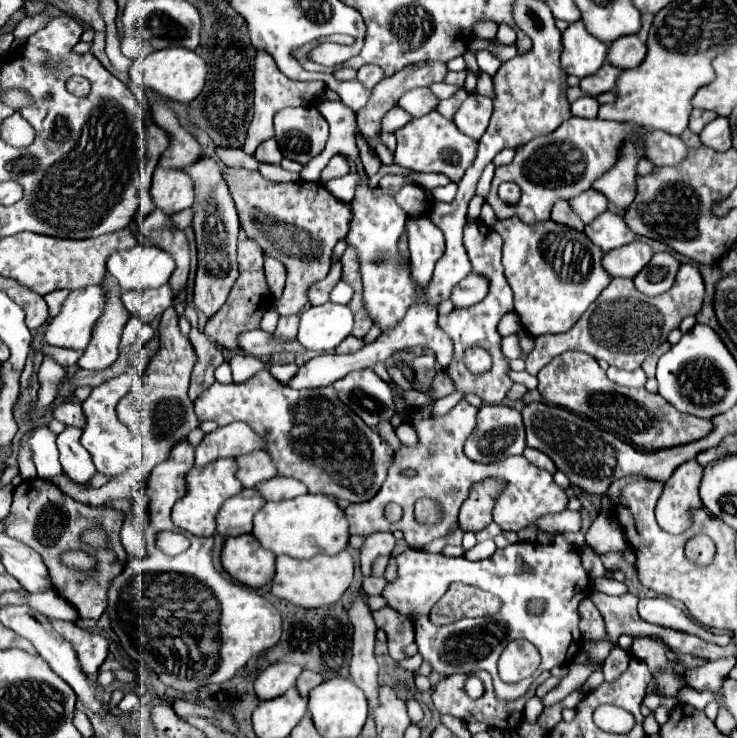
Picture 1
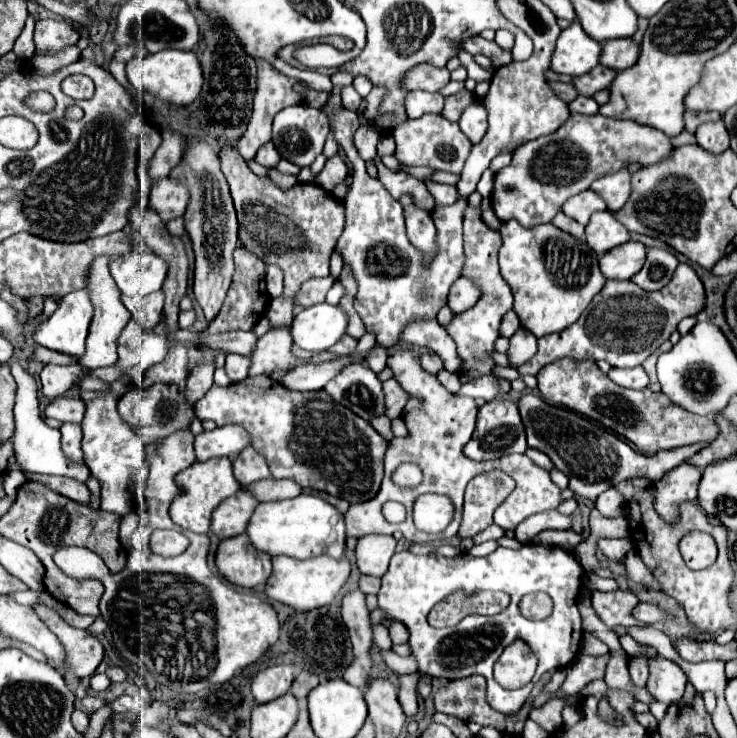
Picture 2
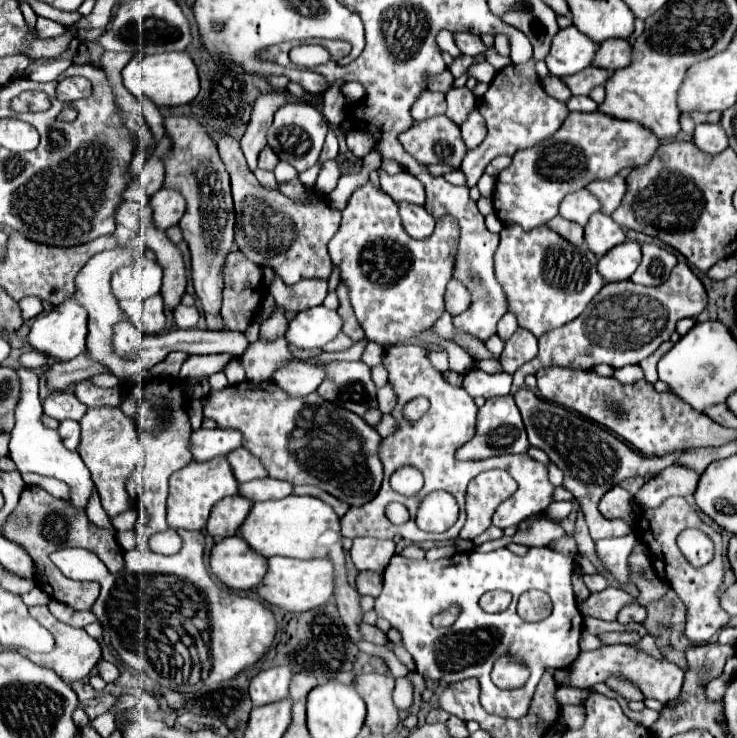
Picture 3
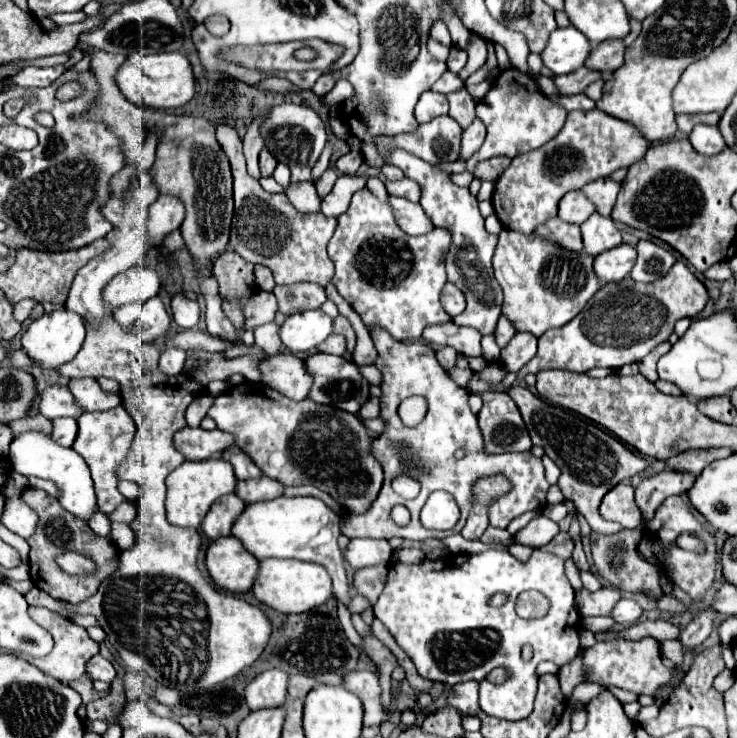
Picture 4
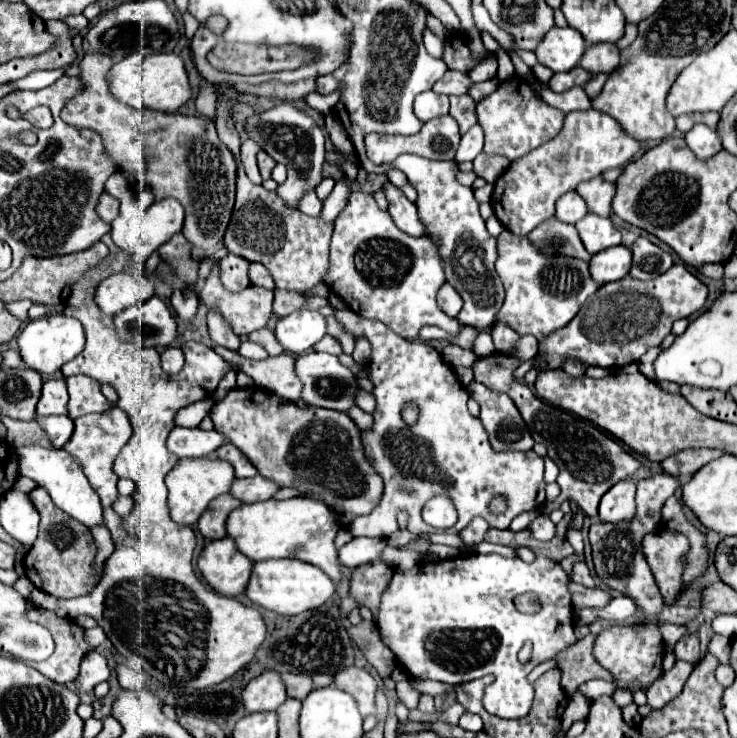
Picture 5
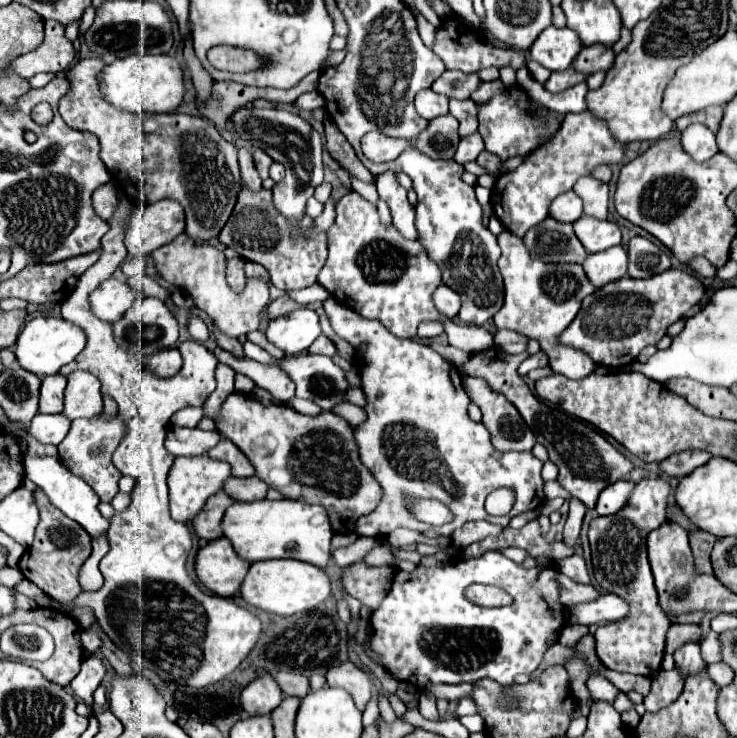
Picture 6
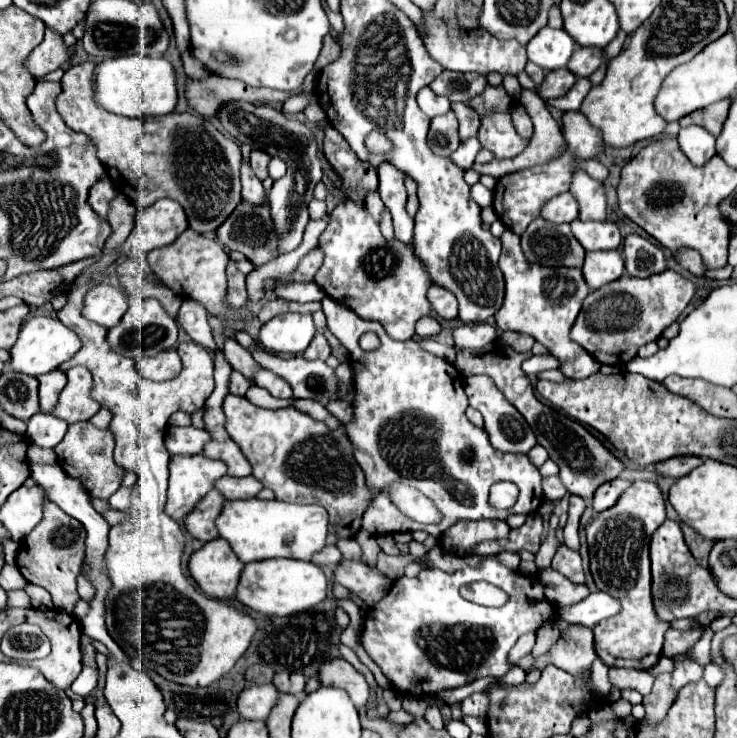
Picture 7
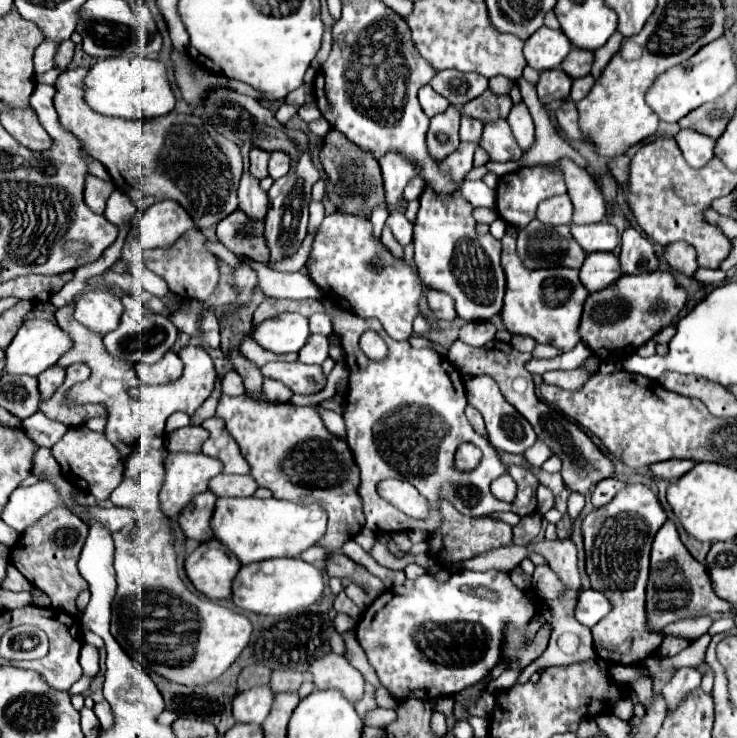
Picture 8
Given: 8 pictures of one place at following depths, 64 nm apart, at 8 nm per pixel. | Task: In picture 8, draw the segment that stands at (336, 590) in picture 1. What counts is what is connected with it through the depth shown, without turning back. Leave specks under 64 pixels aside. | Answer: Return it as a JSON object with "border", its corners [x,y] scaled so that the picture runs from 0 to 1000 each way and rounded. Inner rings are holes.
{"border":[[[369,756],[328,767],[315,789],[315,816],[336,829],[358,835],[388,835],[407,824],[415,824],[437,808],[440,783],[437,772],[407,756]]]}

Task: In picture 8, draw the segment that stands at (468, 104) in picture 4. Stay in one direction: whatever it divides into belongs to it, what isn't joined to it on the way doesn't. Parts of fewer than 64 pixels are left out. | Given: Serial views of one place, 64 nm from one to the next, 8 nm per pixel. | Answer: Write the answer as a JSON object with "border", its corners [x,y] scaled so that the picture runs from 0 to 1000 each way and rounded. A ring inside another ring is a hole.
{"border":[[[627,157],[624,190],[627,190],[627,192],[643,192],[643,195],[649,195],[649,192],[651,192],[651,184],[654,184],[654,173],[657,173],[657,168],[654,168],[651,163]]]}

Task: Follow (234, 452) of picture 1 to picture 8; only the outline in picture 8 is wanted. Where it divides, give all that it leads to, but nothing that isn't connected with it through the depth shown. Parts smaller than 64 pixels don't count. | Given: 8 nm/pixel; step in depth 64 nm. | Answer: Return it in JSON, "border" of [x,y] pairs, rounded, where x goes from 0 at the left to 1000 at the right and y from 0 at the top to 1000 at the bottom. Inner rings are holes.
{"border":[[[252,577],[225,591],[225,607],[231,612],[271,612],[280,593],[282,583],[277,583],[274,577]]]}

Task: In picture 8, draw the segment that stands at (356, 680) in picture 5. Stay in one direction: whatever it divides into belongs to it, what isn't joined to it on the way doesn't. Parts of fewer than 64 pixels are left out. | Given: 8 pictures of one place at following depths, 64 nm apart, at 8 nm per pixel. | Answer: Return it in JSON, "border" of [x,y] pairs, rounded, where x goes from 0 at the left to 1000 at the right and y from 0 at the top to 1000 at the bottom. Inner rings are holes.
{"border":[[[445,883],[445,889],[437,889],[434,894],[426,894],[418,902],[418,911],[426,916],[426,930],[431,935],[461,935],[469,949],[483,951],[494,940],[494,919],[491,913],[475,902],[475,897],[453,883]]]}

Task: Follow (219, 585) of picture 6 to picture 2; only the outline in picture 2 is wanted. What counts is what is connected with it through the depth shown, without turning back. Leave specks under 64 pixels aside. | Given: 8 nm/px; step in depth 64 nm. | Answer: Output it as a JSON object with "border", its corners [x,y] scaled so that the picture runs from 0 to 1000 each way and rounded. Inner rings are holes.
{"border":[[[334,724],[307,729],[293,745],[296,775],[318,794],[347,797],[358,791],[369,775],[369,756],[342,740]]]}

